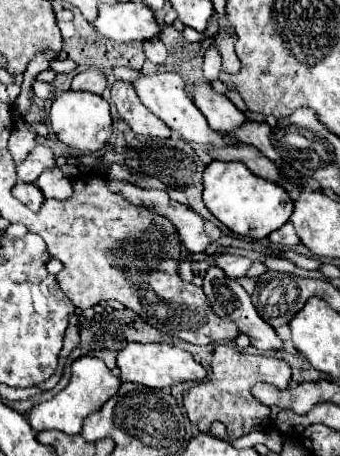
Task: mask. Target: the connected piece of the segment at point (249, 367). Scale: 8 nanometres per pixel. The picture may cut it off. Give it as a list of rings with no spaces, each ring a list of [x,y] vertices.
[[[221,344],[215,348],[213,362],[211,362],[213,376],[201,384],[195,384],[183,394],[183,406],[187,410],[187,416],[193,424],[199,426],[201,432],[209,432],[211,422],[219,420],[227,426],[227,430],[233,434],[233,438],[245,436],[251,430],[253,432],[267,432],[271,430],[270,408],[261,404],[249,392],[251,384],[267,382],[275,388],[287,388],[291,382],[291,366],[273,356],[257,356],[239,352],[233,346]]]

